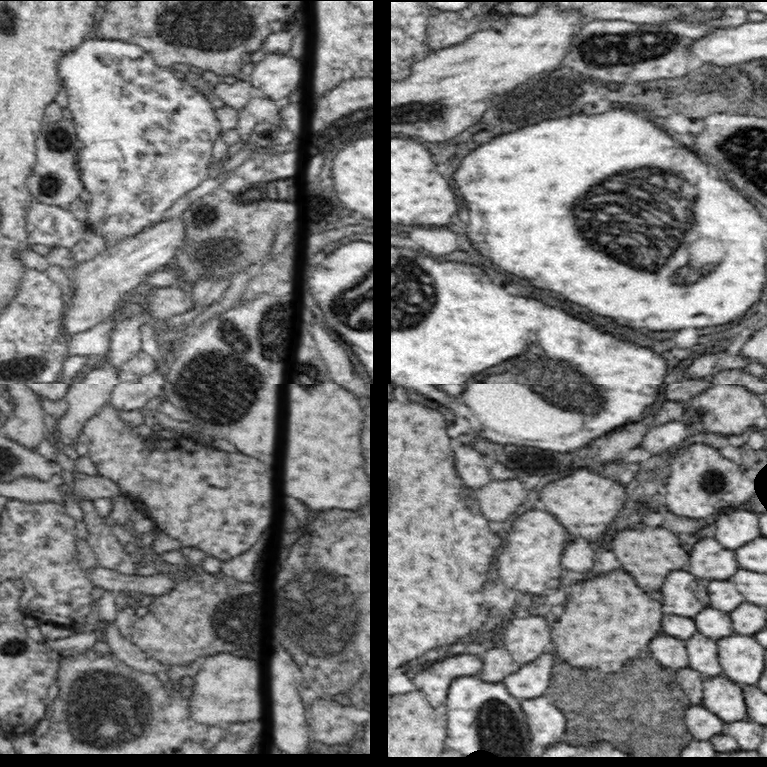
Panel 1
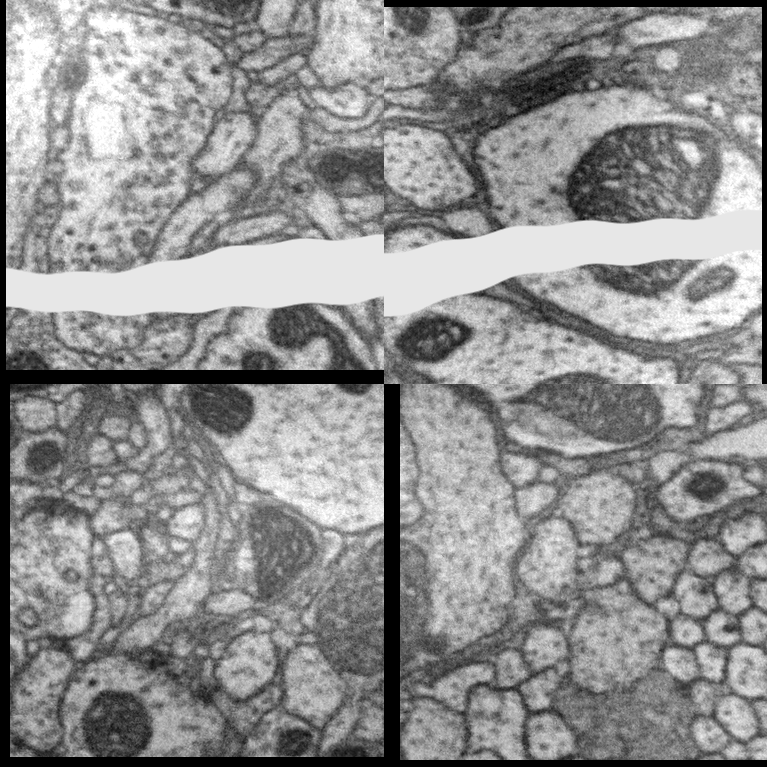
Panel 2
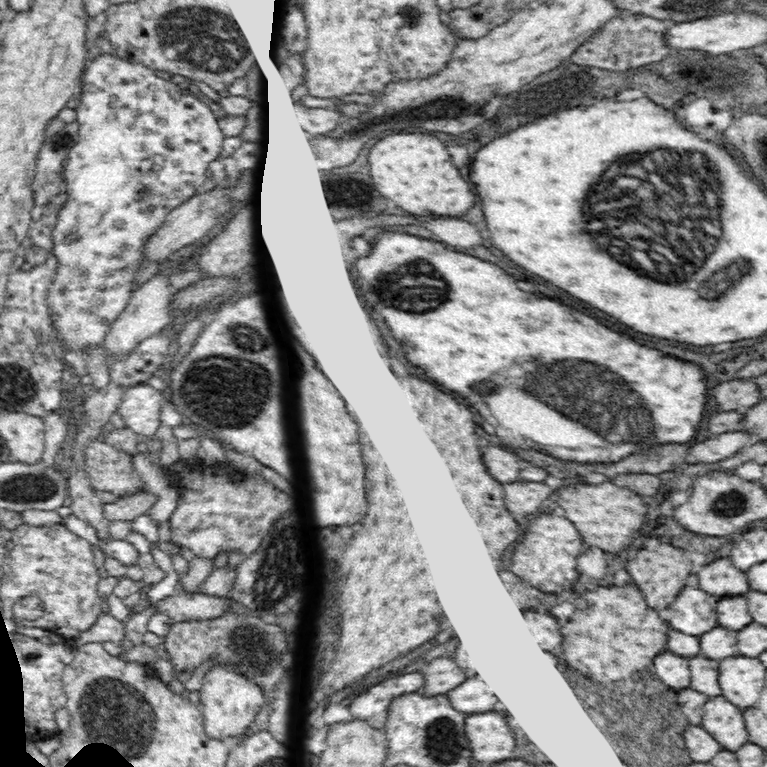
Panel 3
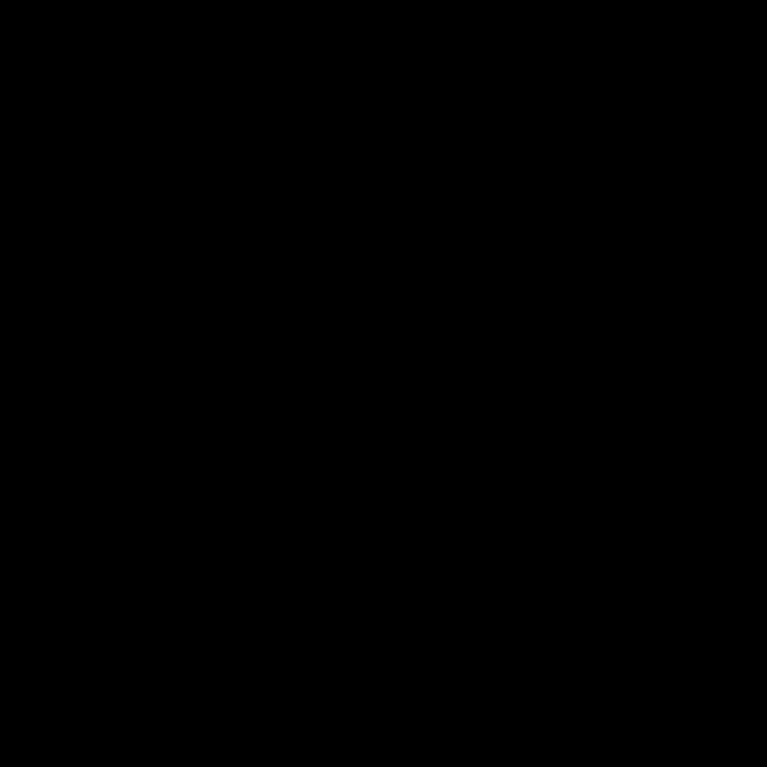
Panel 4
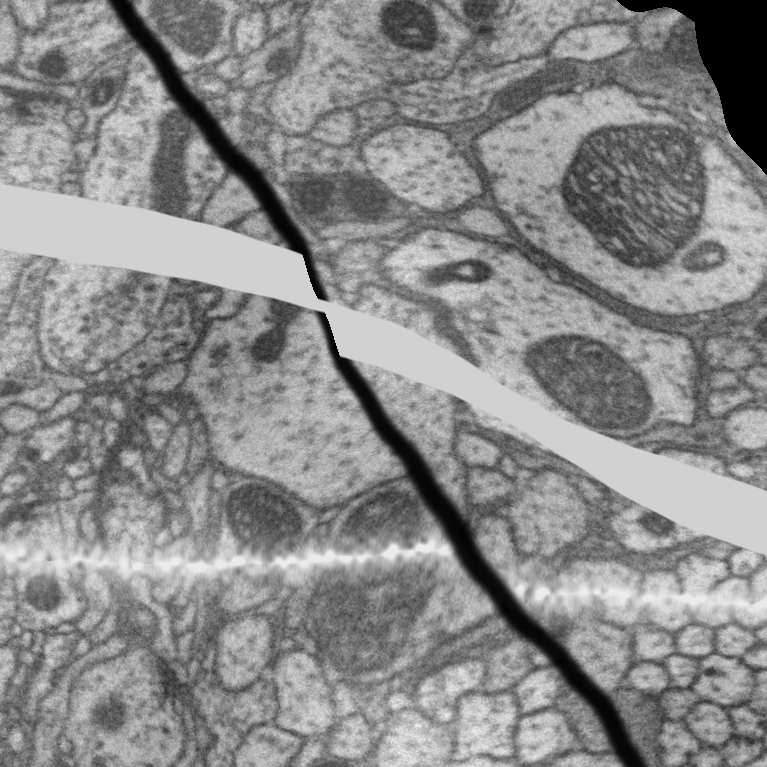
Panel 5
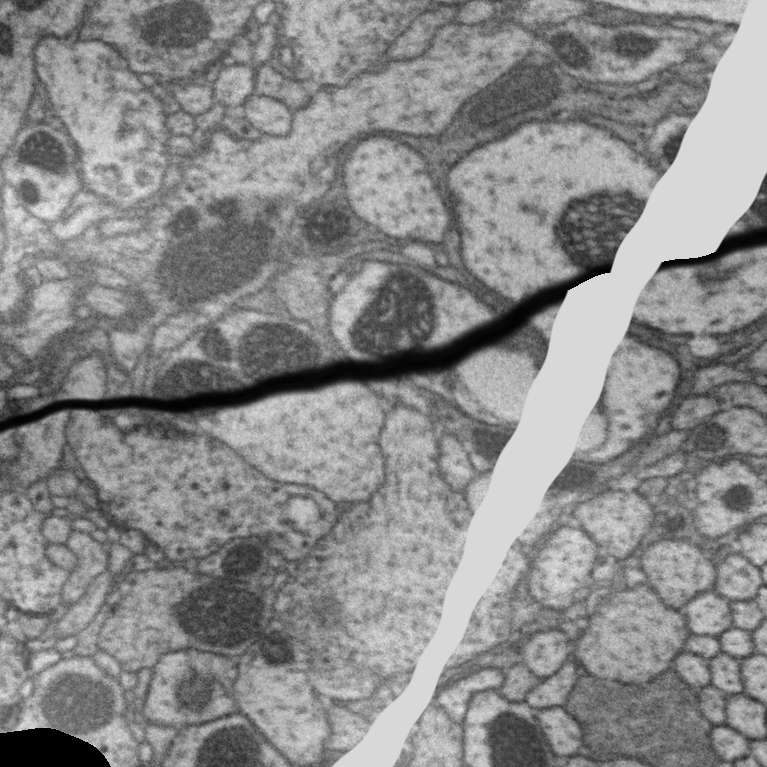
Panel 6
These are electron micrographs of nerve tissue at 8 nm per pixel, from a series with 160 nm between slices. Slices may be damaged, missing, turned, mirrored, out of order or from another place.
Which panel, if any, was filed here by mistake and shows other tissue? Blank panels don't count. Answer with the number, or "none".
none

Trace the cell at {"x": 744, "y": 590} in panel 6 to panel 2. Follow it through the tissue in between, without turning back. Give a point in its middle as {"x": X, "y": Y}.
{"x": 705, "y": 558}

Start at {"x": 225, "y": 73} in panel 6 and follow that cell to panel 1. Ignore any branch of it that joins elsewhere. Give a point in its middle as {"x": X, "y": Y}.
{"x": 275, "y": 76}

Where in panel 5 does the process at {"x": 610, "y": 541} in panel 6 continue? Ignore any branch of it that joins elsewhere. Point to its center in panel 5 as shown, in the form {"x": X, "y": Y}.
{"x": 551, "y": 512}

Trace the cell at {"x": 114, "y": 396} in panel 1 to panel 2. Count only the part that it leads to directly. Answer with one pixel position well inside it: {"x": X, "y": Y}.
{"x": 153, "y": 414}

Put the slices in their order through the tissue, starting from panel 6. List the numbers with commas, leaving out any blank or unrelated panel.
6, 1, 3, 2, 5

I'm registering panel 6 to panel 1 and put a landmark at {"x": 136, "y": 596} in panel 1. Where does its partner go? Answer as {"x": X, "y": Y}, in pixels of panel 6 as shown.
{"x": 108, "y": 584}

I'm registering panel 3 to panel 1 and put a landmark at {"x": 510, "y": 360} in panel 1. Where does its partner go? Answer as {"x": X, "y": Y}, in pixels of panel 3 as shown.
{"x": 524, "y": 360}

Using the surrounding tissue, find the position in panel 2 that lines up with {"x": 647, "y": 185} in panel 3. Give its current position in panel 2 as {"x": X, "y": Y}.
{"x": 628, "y": 168}

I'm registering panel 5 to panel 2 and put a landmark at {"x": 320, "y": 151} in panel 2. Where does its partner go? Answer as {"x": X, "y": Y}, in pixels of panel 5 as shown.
{"x": 289, "y": 182}

